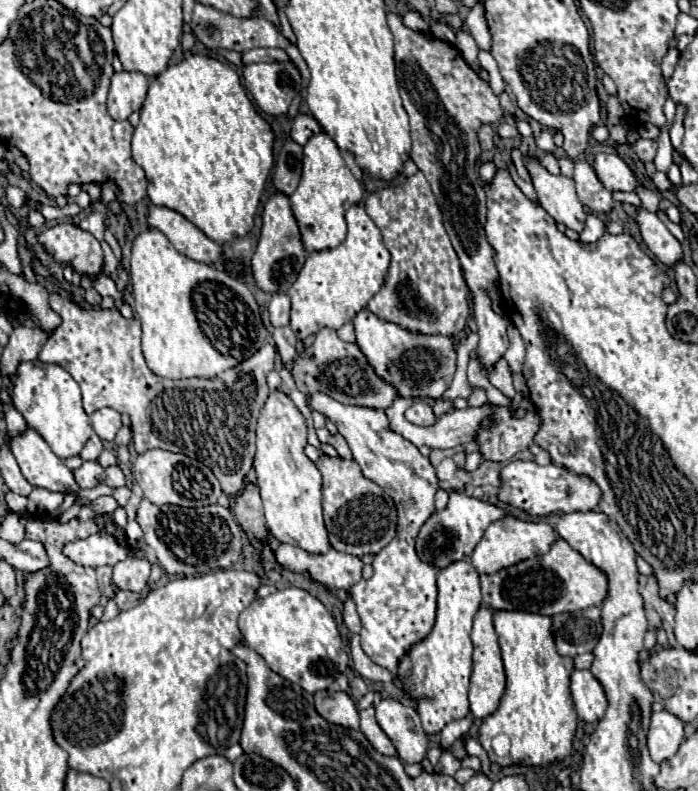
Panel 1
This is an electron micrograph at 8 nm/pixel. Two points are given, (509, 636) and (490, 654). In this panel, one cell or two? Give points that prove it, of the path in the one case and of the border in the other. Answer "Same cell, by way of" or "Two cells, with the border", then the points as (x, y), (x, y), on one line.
Two cells, with the border (483, 721), (490, 714), (494, 714), (498, 710), (504, 690), (506, 690), (506, 673), (499, 638), (493, 625), (492, 610)

